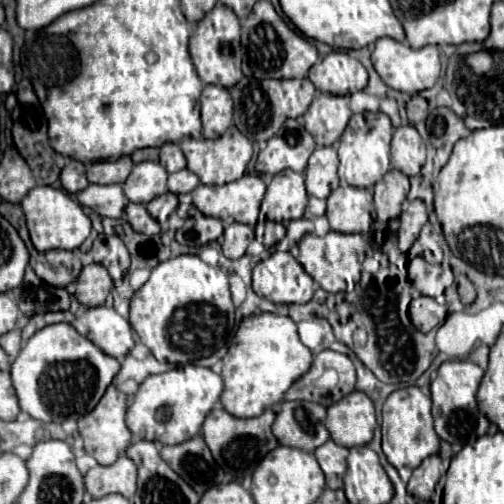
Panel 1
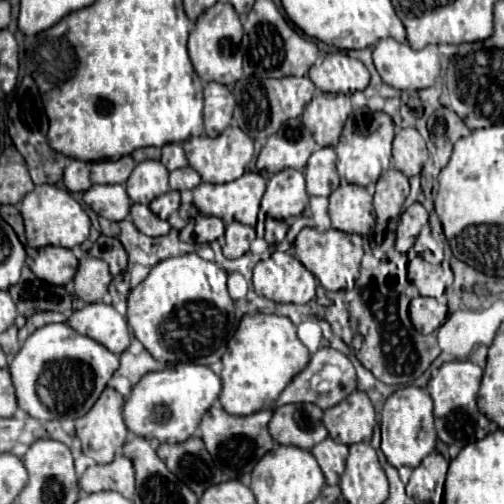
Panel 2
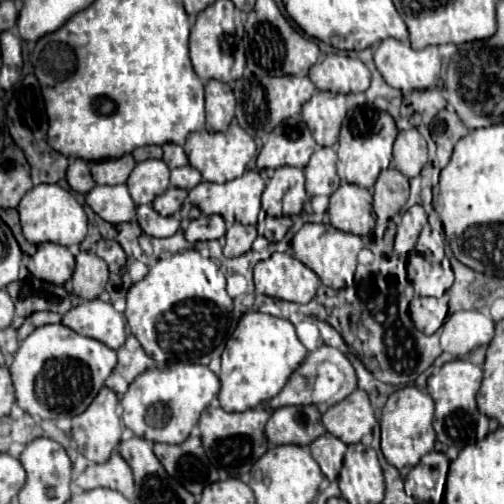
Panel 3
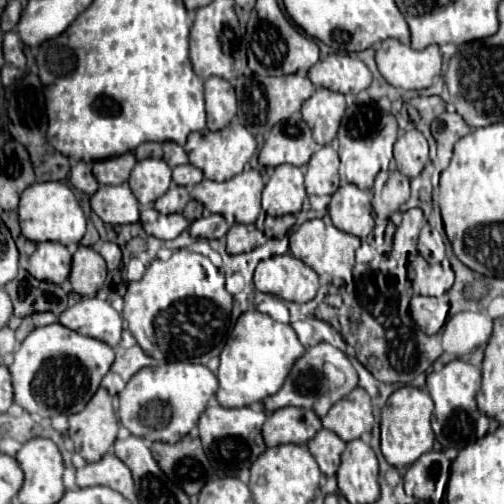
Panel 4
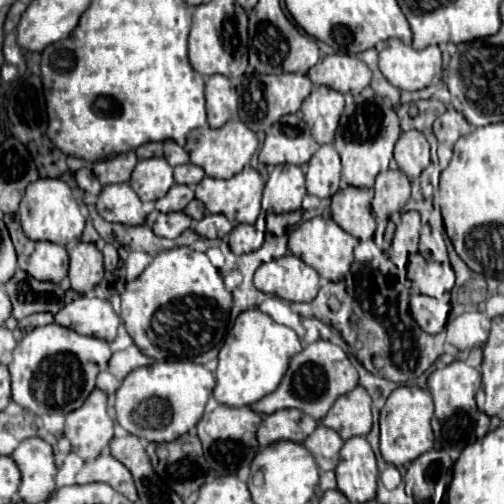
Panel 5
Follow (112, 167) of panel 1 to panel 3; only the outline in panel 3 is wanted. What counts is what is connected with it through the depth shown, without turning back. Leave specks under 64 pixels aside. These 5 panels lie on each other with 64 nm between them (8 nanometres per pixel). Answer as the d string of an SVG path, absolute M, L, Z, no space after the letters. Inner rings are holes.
M126 154L114 160L102 160L92 164L92 178L96 184L124 184L136 166L136 160Z

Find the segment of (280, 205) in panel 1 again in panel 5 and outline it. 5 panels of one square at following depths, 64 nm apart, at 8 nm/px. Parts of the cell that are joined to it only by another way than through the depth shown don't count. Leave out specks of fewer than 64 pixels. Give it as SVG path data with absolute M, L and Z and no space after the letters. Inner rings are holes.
M278 164L264 188L264 196L262 196L262 208L264 212L272 212L272 214L286 214L286 212L294 212L302 208L302 198L306 196L305 175L300 166L294 164Z

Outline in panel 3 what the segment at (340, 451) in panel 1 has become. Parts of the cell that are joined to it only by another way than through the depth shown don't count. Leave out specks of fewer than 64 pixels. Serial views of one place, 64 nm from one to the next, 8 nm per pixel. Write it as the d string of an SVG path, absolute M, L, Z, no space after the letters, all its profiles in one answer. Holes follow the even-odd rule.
M326 432L324 436L320 436L318 440L314 440L310 444L310 452L312 452L314 460L320 464L324 476L330 482L336 480L340 474L340 468L342 468L344 454L346 454L346 444Z

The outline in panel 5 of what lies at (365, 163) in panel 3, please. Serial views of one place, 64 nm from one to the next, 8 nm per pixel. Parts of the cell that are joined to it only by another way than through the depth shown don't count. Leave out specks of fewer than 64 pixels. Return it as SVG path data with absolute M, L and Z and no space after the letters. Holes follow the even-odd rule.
M348 102L336 130L336 150L342 158L342 180L356 188L372 188L376 174L382 170L382 156L392 158L392 148L400 136L396 112L378 102Z

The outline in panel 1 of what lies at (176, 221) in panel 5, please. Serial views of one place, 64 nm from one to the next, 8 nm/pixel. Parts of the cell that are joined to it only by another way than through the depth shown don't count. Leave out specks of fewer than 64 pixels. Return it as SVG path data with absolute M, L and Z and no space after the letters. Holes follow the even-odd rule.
M134 202L126 204L124 214L126 214L128 224L136 232L140 232L144 236L154 236L156 232L160 232L160 224L156 220L152 220L152 216L148 216L148 212L146 212L146 208L142 204L134 204Z

